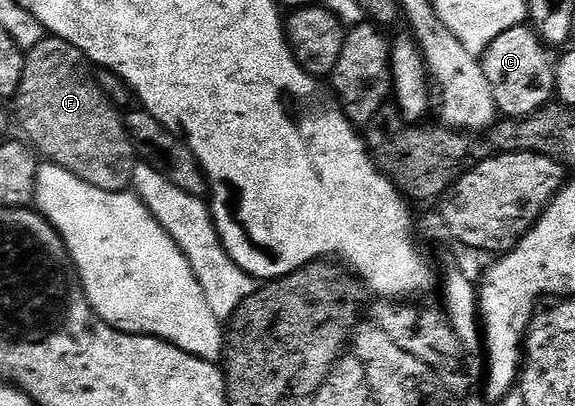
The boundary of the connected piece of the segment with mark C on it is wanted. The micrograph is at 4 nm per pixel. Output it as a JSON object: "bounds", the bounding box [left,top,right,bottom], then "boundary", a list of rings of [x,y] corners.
{"bounds":[482,26,556,117],"boundary":[[[531,26],[506,29],[485,49],[482,62],[486,81],[494,93],[497,112],[504,117],[523,117],[553,102],[556,73],[553,60],[548,60],[549,48]]]}

